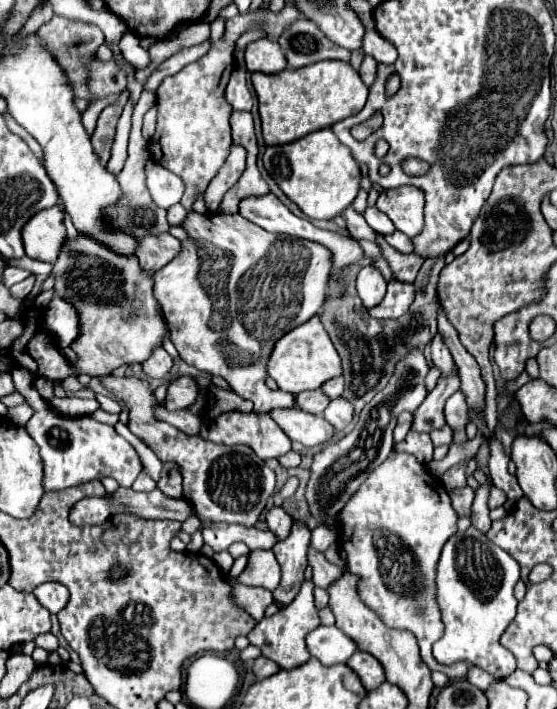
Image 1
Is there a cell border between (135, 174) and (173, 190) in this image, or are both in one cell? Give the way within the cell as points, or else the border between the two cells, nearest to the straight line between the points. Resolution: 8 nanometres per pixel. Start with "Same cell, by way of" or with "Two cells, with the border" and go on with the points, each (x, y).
Two cells, with the border (149, 158), (148, 162), (145, 164), (146, 183), (149, 187), (149, 192), (151, 193), (153, 200), (161, 208), (168, 210)

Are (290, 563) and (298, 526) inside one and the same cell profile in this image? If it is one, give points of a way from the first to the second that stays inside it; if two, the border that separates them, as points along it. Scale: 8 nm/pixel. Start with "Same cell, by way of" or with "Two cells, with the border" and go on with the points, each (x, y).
Same cell, by way of (290, 562), (293, 552)

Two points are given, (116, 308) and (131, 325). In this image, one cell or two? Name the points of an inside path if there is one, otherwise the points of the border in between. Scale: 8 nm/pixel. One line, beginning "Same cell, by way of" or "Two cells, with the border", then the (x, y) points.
Same cell, by way of (118, 322)

